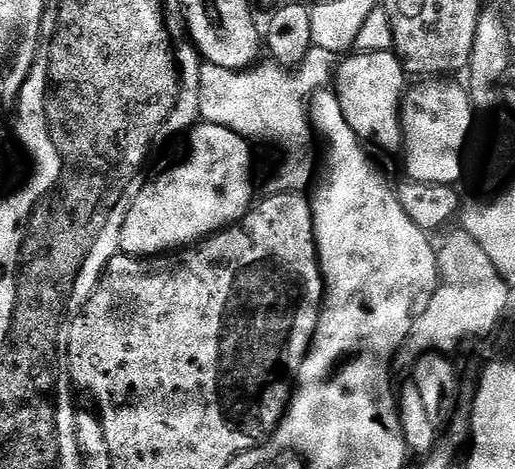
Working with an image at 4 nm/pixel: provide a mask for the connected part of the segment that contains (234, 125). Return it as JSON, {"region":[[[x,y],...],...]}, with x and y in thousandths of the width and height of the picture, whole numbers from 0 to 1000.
{"region":[[[608,98],[594,126],[567,151],[520,128],[480,149],[390,139],[386,249],[419,269],[447,273],[495,309],[534,318],[536,375],[520,388],[518,416],[583,409],[604,394],[610,362],[606,371],[598,337],[608,288],[596,258],[596,213],[610,194],[631,190],[647,173],[654,139],[654,117],[616,98]]]}

